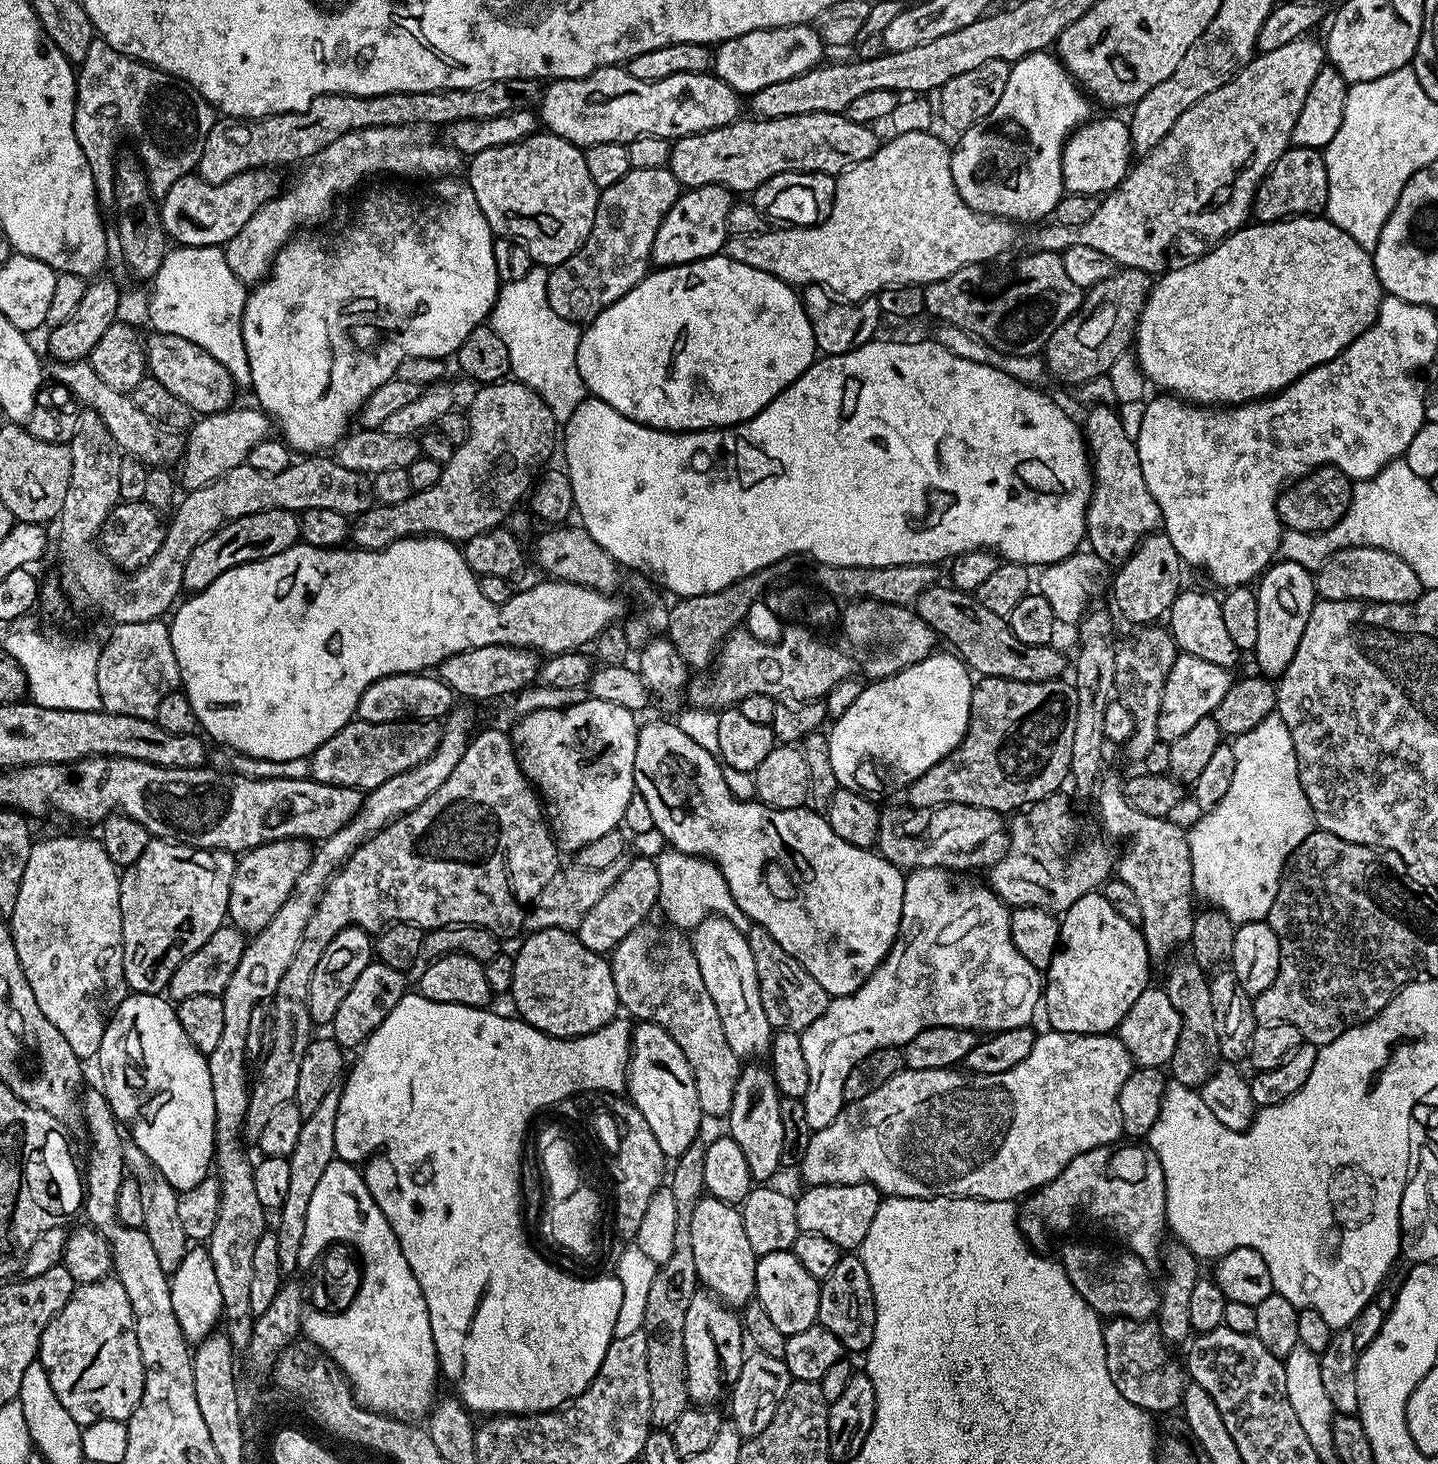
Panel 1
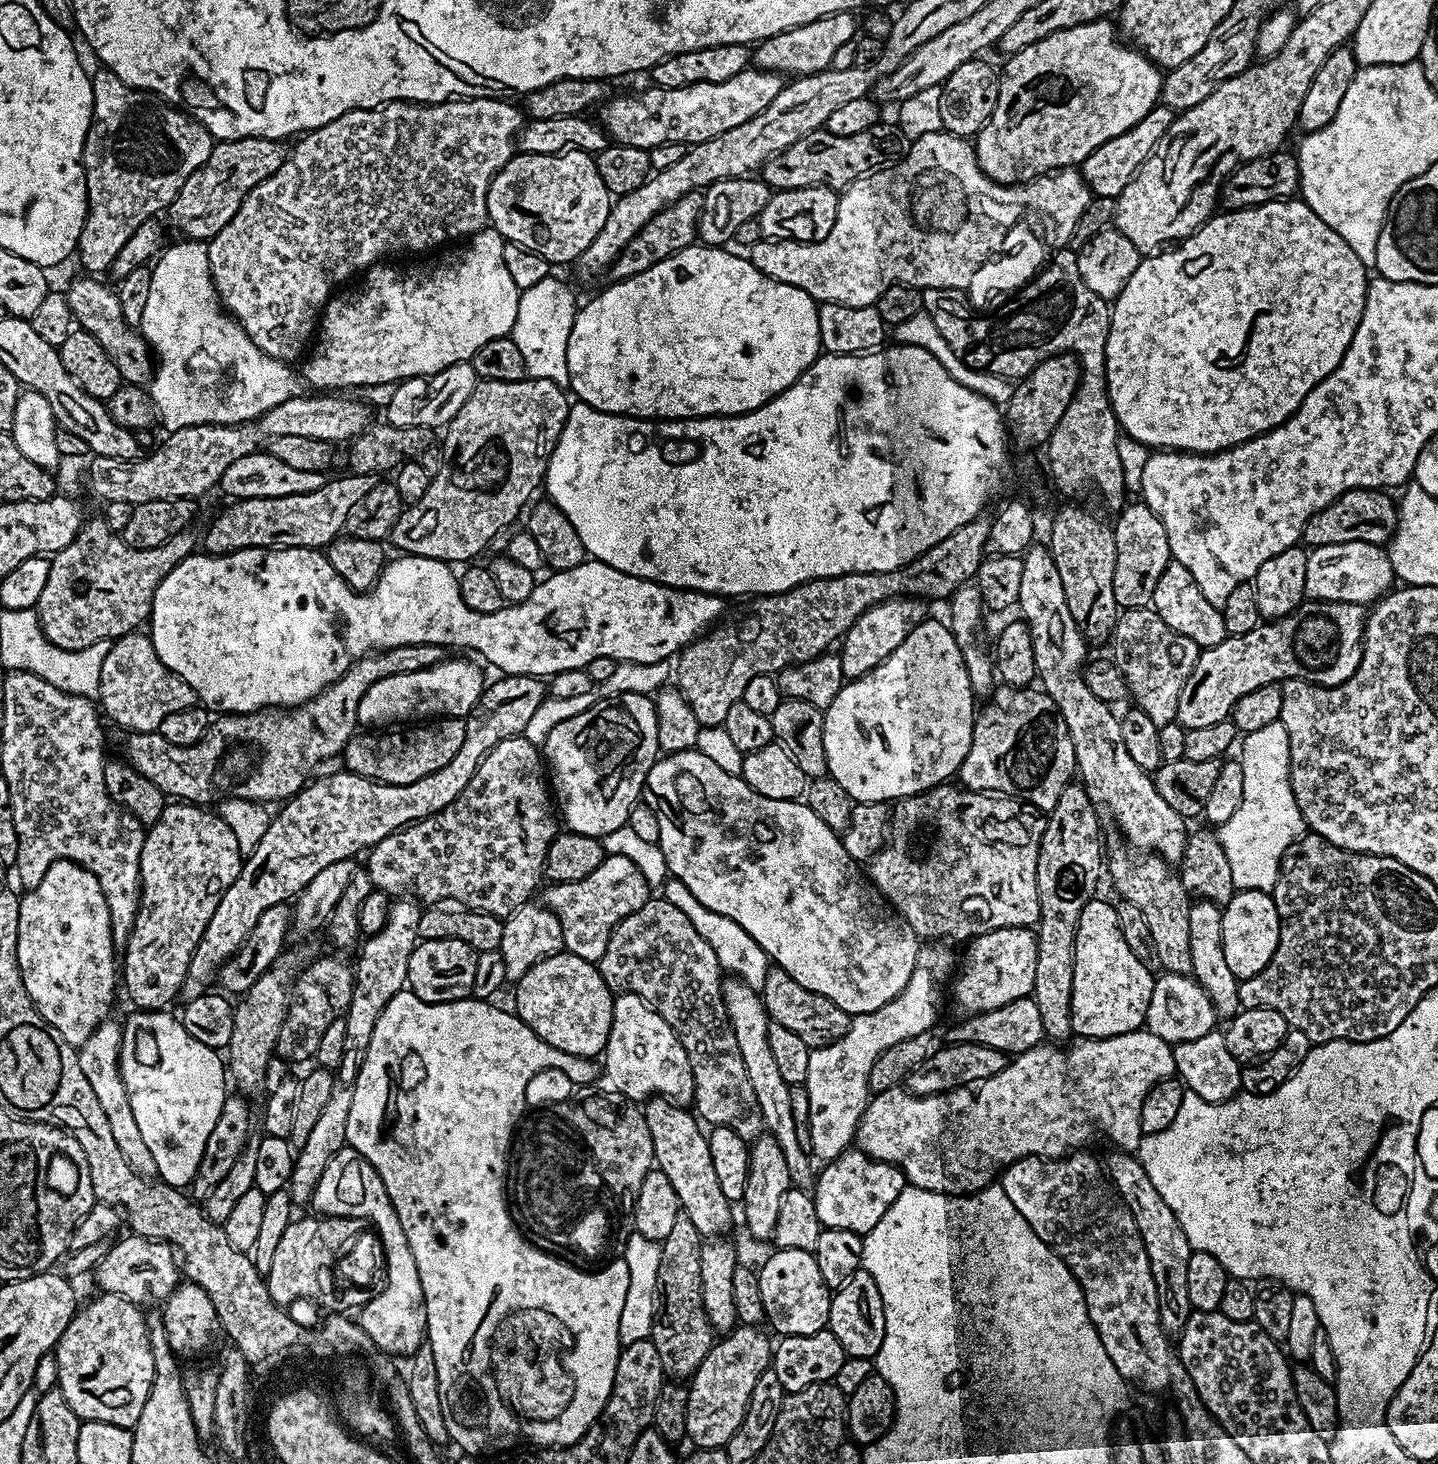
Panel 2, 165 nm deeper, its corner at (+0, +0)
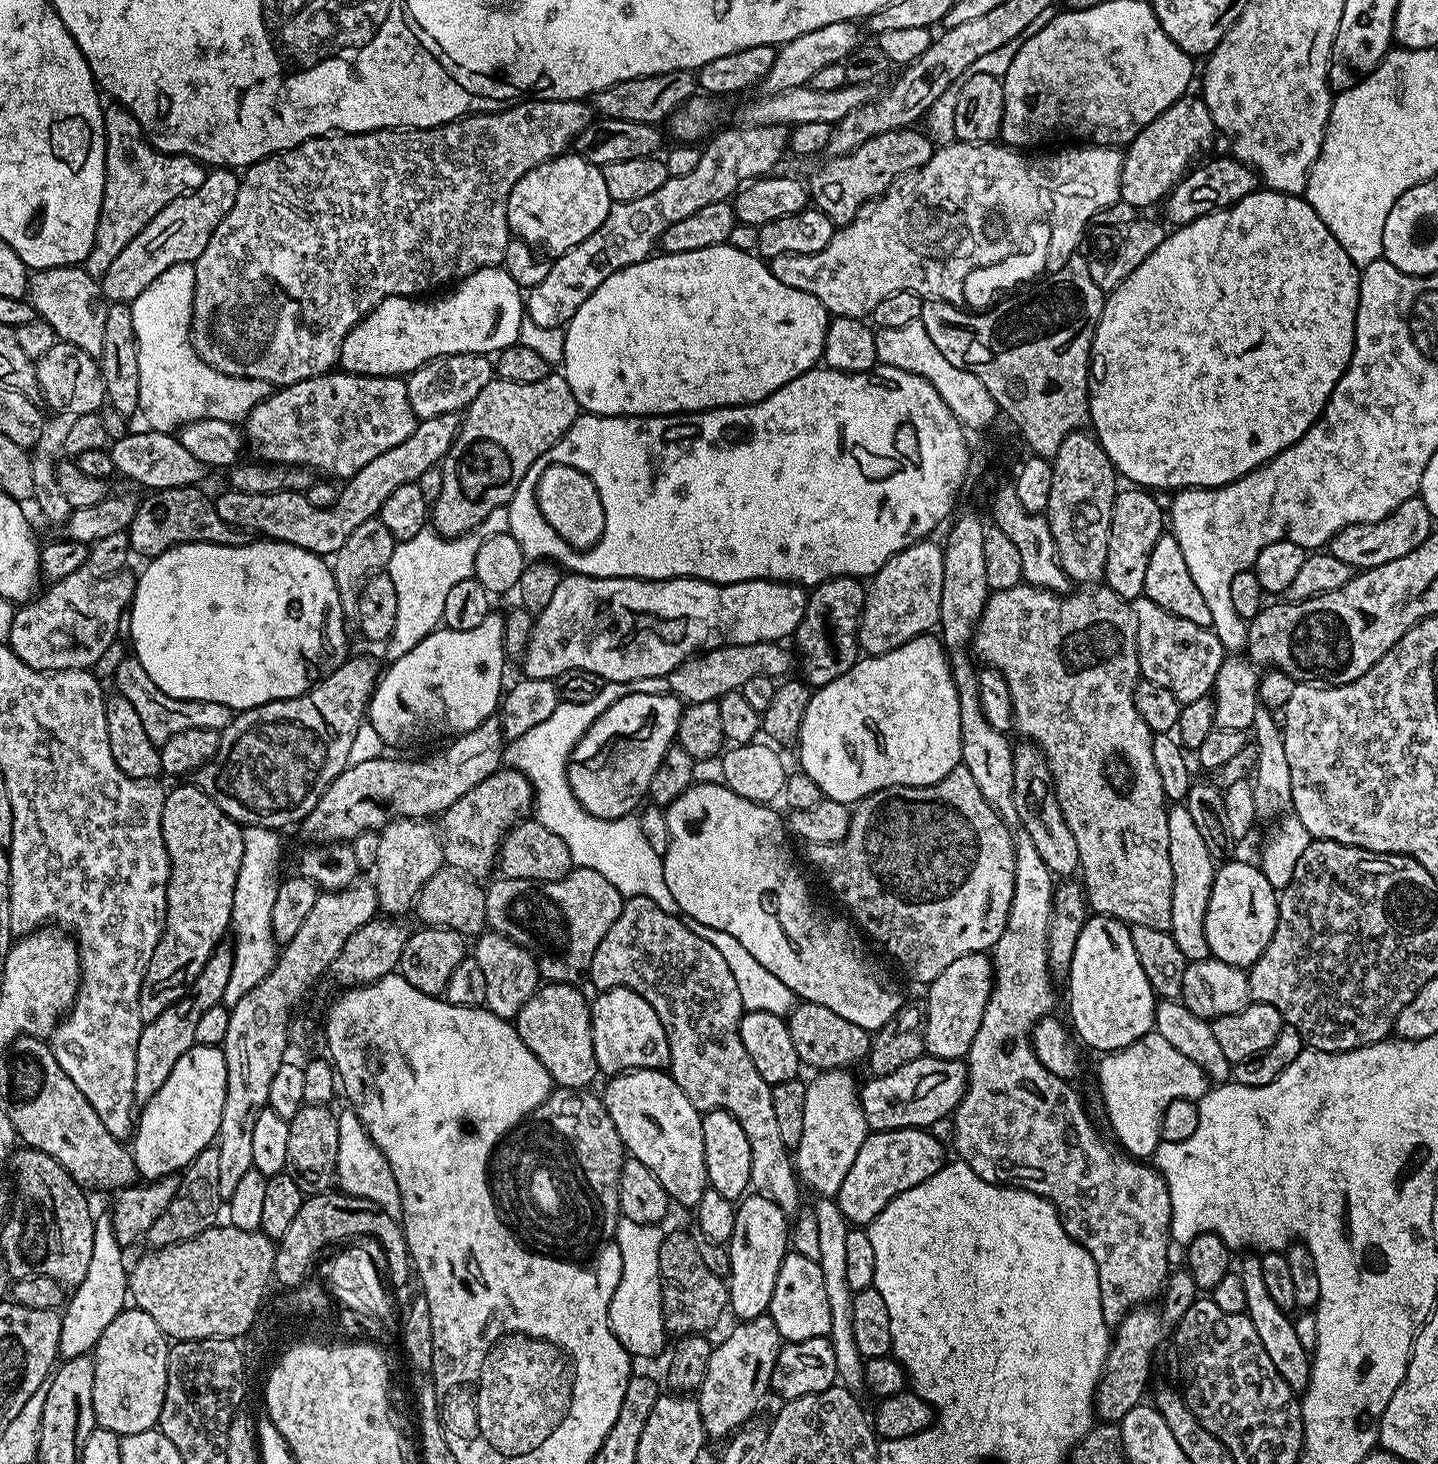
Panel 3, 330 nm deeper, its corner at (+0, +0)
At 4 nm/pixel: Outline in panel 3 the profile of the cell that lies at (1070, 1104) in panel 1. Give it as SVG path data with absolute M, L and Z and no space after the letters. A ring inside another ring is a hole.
M1155 1030L1147 1032L1142 1038L1138 1038L1130 1046L1120 1048L1117 1052L1104 1054L1100 1059L1100 1084L1098 1090L1104 1096L1105 1109L1112 1116L1112 1132L1120 1139L1119 1147L1127 1155L1133 1158L1148 1158L1155 1153L1156 1147L1160 1145L1160 1116L1175 1100L1195 1100L1199 1102L1204 1093L1210 1087L1210 1081L1206 1073L1186 1054L1178 1054L1166 1038L1162 1038Z

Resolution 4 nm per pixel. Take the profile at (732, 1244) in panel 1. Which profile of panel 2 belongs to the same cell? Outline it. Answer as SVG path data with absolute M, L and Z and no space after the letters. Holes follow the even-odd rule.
M663 1098L649 1099L643 1105L642 1115L656 1155L655 1167L670 1178L683 1216L694 1222L694 1230L698 1230L701 1238L725 1235L732 1224L733 1205L726 1194L722 1194L714 1162L710 1162L710 1146L701 1121L687 1107Z

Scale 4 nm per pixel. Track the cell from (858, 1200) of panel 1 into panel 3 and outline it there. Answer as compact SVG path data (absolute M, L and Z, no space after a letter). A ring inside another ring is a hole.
M899 1128L898 1130L886 1130L885 1132L869 1131L868 1136L862 1142L862 1150L858 1150L858 1158L854 1158L854 1166L846 1174L842 1186L836 1191L836 1205L842 1210L842 1214L852 1226L867 1226L872 1219L882 1210L886 1210L888 1204L895 1204L900 1194L906 1194L914 1186L926 1182L934 1174L938 1174L944 1168L946 1157L944 1148L932 1137L931 1131L923 1128Z

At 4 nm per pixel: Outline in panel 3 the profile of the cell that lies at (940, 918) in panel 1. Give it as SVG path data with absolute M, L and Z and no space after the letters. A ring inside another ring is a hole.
M830 1068L815 1073L813 1080L807 1081L806 1110L802 1110L802 1142L794 1150L794 1163L799 1183L820 1198L835 1197L836 1191L846 1179L850 1166L854 1166L854 1158L858 1158L858 1150L862 1150L862 1142L870 1131L864 1111L860 1105L858 1080L851 1076L851 1071L842 1068Z

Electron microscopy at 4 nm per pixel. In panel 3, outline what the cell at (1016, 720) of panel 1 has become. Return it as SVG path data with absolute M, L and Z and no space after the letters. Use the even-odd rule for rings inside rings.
M1020 742L1015 745L1012 757L1014 758L1014 802L1016 803L1016 818L1022 825L1023 831L1034 842L1038 854L1042 854L1042 862L1057 877L1068 878L1080 867L1078 858L1078 846L1074 842L1074 834L1070 834L1070 826L1066 826L1066 818L1060 809L1060 803L1056 800L1056 794L1052 787L1052 772L1048 769L1048 759L1037 744Z

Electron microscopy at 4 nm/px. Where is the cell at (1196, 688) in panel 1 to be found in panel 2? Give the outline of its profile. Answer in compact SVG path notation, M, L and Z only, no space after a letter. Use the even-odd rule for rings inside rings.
M1305 599L1280 620L1262 622L1250 634L1227 636L1218 646L1203 649L1186 686L1182 686L1175 723L1189 730L1225 723L1238 698L1258 686L1305 680L1333 688L1346 682L1362 662L1365 619L1363 604Z

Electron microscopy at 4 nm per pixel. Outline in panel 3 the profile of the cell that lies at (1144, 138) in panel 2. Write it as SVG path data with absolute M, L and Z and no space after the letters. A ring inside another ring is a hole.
M1185 94L1178 102L1174 102L1154 122L1150 122L1132 139L1132 143L1123 149L1122 178L1120 179L1120 199L1130 202L1138 210L1144 210L1151 204L1159 205L1171 192L1172 187L1193 167L1196 155L1203 148L1212 144L1212 139L1218 136L1216 123L1212 121L1206 102L1199 95Z

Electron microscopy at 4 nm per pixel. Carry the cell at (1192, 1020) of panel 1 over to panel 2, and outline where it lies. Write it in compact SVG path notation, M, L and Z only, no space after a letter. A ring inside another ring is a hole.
M1127 847L1124 848L1114 849L1112 857L1106 860L1107 875L1108 872L1112 875L1112 884L1120 891L1119 899L1129 900L1146 916L1159 967L1162 966L1164 972L1189 975L1192 971L1190 906L1194 903L1193 897L1182 886L1179 871L1168 861L1155 854L1140 854L1135 860L1131 856L1133 853Z

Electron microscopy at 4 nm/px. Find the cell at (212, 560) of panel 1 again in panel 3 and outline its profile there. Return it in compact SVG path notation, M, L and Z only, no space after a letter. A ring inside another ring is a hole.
M451 412L442 414L438 418L426 418L419 421L414 434L410 434L410 438L406 438L406 442L398 442L398 446L386 450L386 454L378 454L378 458L374 458L374 462L366 462L366 466L362 466L362 470L358 470L358 474L347 477L345 484L348 485L339 489L336 501L329 508L314 506L311 499L303 492L242 493L225 490L226 492L222 493L220 497L217 495L214 500L218 515L221 516L222 522L240 528L244 532L253 533L257 537L281 540L284 544L293 544L316 556L331 557L343 546L346 538L350 538L350 534L358 526L362 526L362 522L379 517L382 502L386 502L386 498L390 498L391 492L398 490L398 486L403 484L416 483L418 478L422 478L422 474L426 474L426 470L437 467L443 461L458 434L461 419L460 412Z

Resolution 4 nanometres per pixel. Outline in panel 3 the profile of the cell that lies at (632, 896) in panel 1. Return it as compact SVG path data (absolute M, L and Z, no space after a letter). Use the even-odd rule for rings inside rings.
M573 867L566 878L561 880L510 880L496 878L492 885L486 888L486 918L488 928L493 932L510 938L516 944L521 944L529 950L535 949L535 944L544 952L535 953L536 969L545 981L553 984L581 983L580 979L588 976L590 966L594 962L594 950L598 950L598 942L606 938L606 930L614 926L618 914L622 914L625 897L598 870Z

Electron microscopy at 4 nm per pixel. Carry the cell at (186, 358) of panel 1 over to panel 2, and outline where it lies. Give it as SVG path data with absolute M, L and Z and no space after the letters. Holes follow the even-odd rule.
M84 279L88 280L76 280L66 288L73 321L83 331L94 334L98 342L102 342L102 350L106 350L114 366L118 366L118 374L123 383L147 385L154 375L154 353L149 348L148 341L133 325L126 322L126 318L122 318L122 306L118 302L116 293L100 281L103 279Z

